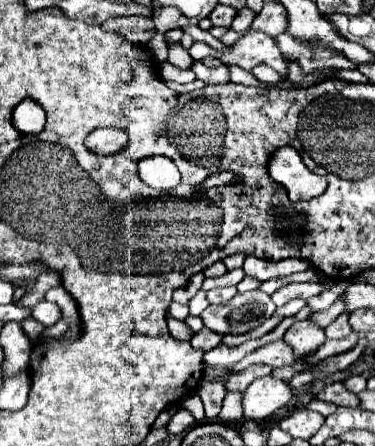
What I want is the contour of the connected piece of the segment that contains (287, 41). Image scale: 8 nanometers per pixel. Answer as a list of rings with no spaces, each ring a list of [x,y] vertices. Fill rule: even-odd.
[[[283,32],[277,42],[285,60],[295,60],[303,72],[315,72],[319,68],[357,68],[357,64],[351,62],[345,54],[325,46],[321,40],[299,40],[289,32]]]

